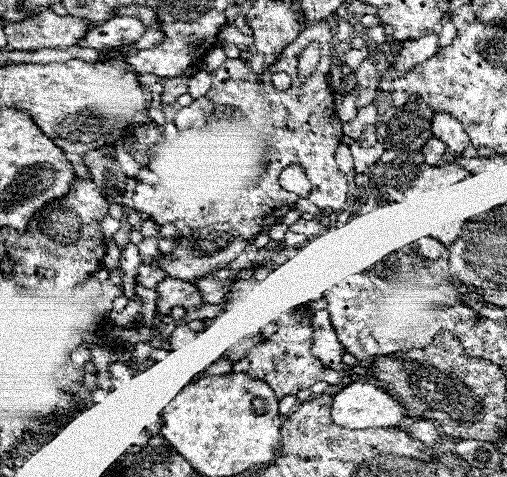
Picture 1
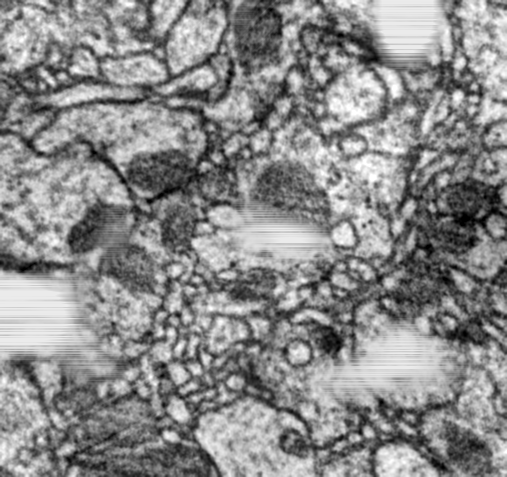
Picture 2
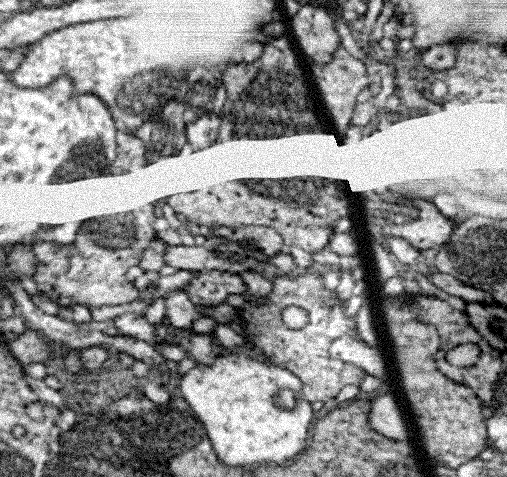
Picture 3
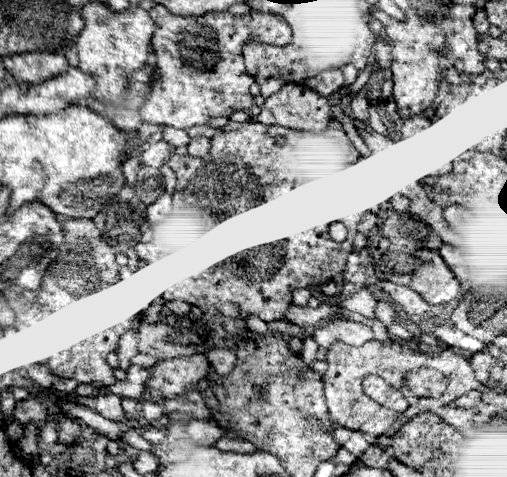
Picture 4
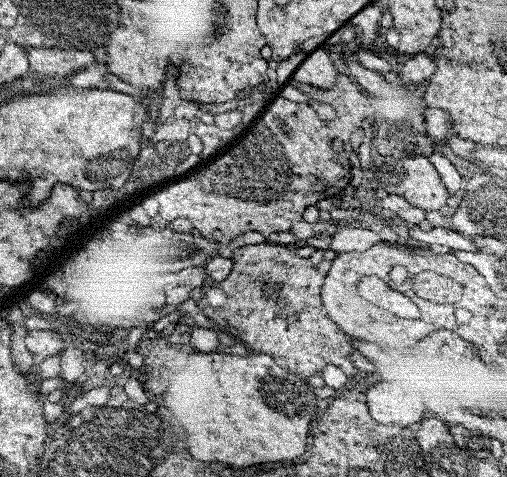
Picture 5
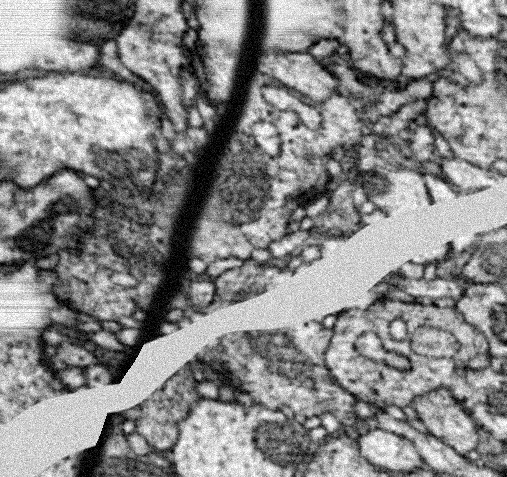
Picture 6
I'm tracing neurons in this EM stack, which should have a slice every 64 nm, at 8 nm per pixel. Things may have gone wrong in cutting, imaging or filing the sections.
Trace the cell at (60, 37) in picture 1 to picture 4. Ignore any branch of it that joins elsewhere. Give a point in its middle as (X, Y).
(31, 68)

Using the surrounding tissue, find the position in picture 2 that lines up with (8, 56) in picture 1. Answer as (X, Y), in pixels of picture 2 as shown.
(103, 86)

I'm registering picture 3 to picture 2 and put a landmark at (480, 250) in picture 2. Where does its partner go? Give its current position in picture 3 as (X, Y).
(430, 223)

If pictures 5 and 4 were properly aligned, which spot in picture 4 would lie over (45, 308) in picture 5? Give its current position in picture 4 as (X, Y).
(40, 383)

